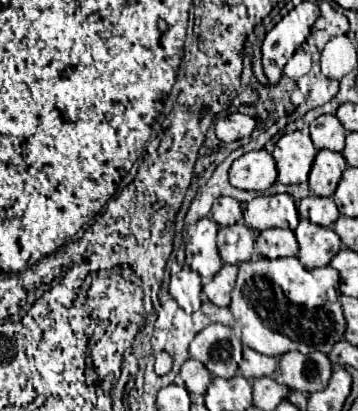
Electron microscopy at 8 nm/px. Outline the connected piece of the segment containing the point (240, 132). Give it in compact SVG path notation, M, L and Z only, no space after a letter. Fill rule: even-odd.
M236 112L216 122L216 136L220 142L234 142L234 140L250 136L254 126L256 126L254 118Z

